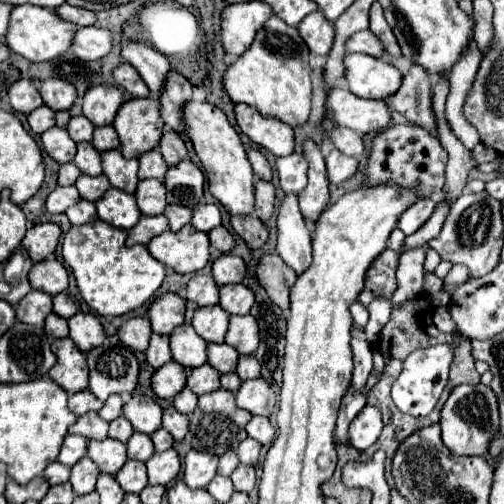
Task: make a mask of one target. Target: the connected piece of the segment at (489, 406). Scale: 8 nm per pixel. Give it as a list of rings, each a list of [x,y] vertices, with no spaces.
[[[461,384],[453,388],[443,410],[441,410],[441,436],[445,446],[459,456],[481,456],[487,462],[491,454],[487,454],[487,446],[491,446],[491,438],[499,434],[499,406],[493,390],[485,384]]]

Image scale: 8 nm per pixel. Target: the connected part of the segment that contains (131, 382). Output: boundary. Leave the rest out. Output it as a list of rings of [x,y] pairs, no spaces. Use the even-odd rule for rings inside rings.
[[[105,342],[87,352],[89,390],[105,402],[109,394],[133,392],[137,386],[139,364],[135,354],[121,344]]]

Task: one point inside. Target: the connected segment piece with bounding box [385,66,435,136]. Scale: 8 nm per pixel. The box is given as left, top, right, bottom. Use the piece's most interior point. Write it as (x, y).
(413, 100)

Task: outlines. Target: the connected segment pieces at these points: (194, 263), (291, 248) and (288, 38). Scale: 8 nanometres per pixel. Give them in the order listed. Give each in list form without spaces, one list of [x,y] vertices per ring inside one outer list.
[[[191,224],[179,232],[165,230],[147,244],[151,256],[177,274],[191,274],[201,270],[209,262],[209,238],[207,232],[195,230]]]
[[[287,194],[277,210],[277,252],[297,276],[311,264],[311,234],[293,194]]]
[[[277,16],[269,18],[249,50],[227,68],[223,86],[233,102],[249,104],[265,118],[279,118],[291,128],[307,124],[311,114],[311,68],[307,44],[297,28],[287,26]]]

